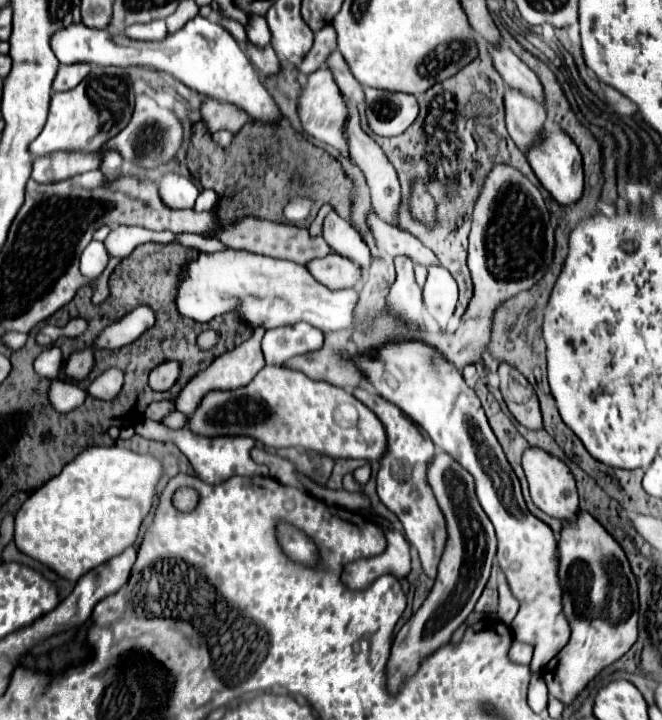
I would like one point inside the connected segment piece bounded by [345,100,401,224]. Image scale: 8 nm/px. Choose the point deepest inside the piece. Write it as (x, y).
(381, 176)

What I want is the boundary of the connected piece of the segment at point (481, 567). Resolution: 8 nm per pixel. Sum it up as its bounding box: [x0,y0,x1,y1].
[387,452,497,694]

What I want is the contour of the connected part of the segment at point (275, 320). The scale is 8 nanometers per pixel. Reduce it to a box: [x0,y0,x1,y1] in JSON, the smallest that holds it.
[177,248,373,334]

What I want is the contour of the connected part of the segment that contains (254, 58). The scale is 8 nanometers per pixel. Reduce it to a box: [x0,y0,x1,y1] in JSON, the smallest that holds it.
[247,44,279,74]

